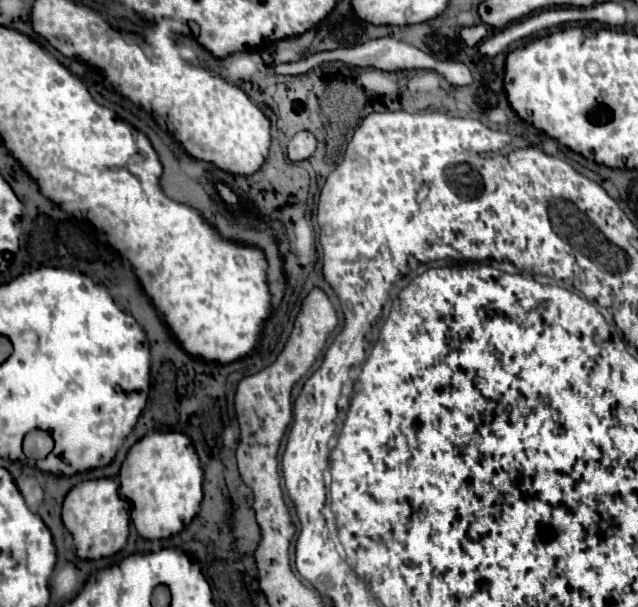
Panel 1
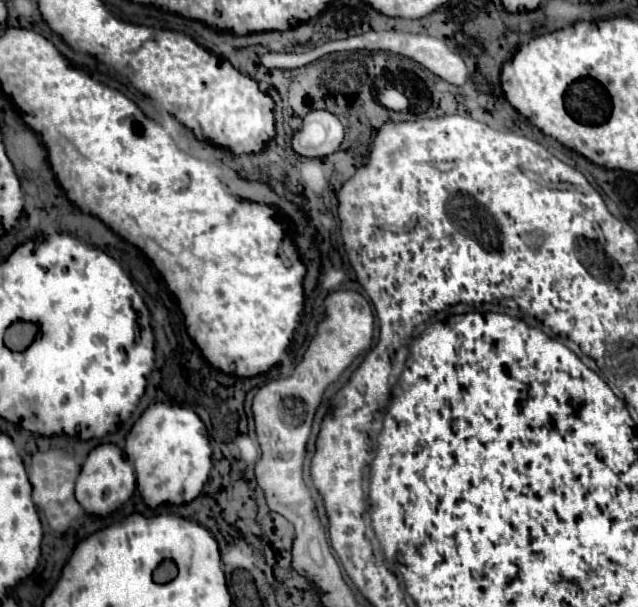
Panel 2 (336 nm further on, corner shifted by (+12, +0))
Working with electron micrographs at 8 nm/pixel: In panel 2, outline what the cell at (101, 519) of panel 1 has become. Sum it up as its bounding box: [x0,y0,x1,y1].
[76,445,136,515]

